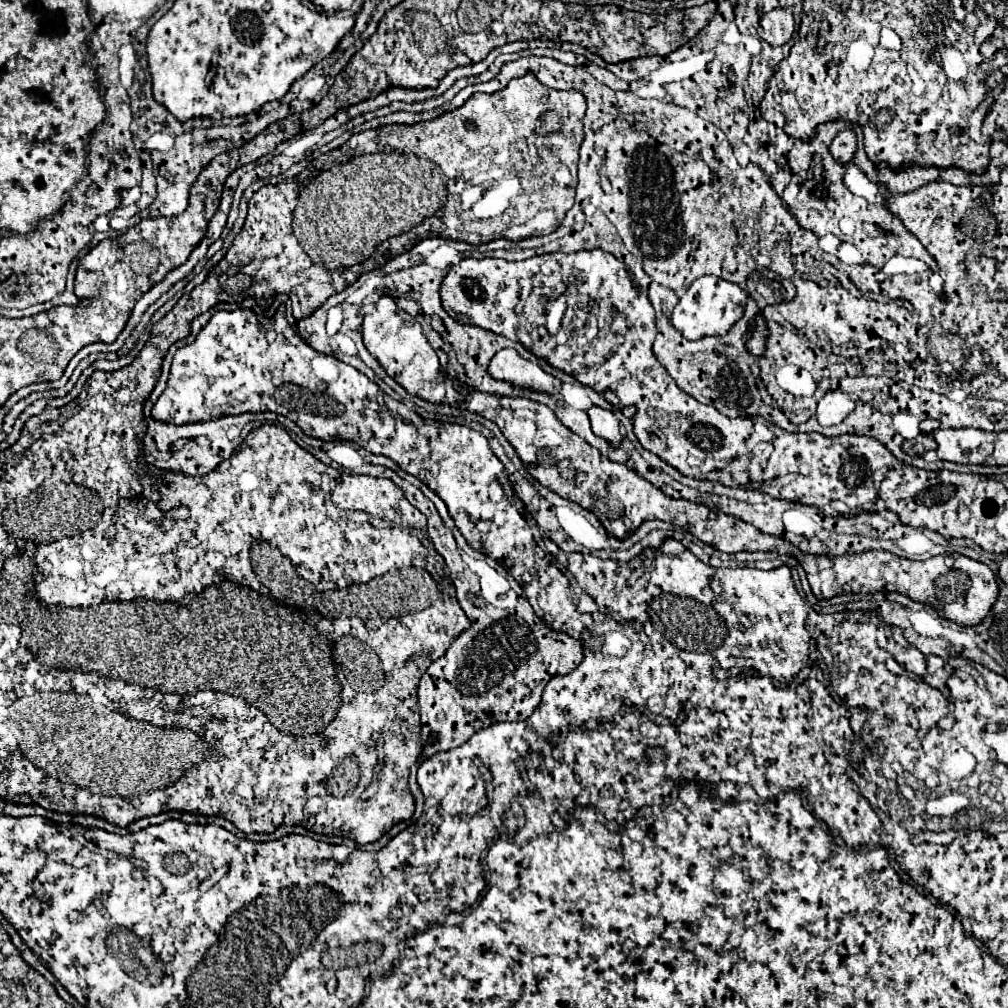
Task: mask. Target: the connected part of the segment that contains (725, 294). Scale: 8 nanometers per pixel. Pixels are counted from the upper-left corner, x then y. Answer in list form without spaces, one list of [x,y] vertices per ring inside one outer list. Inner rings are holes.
[[[704,275],[700,279],[696,279],[688,287],[688,291],[680,297],[680,301],[672,313],[672,323],[690,341],[702,339],[706,335],[724,335],[742,317],[744,307],[746,307],[746,291],[744,289],[740,289],[738,285],[724,281],[720,277]]]

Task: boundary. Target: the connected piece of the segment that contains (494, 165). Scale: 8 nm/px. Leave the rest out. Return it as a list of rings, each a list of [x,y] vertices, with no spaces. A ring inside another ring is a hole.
[[[526,73],[496,93],[474,93],[462,107],[446,111],[436,119],[360,131],[352,135],[346,145],[350,157],[358,157],[358,153],[424,157],[436,163],[446,177],[446,205],[432,217],[422,219],[414,229],[388,237],[386,245],[402,245],[402,253],[406,253],[428,237],[472,245],[490,243],[494,239],[520,241],[556,231],[574,205],[584,111],[584,95],[576,89],[550,89],[532,73]],[[548,111],[558,113],[560,123],[552,121],[550,127],[548,121],[544,121],[544,113]]]

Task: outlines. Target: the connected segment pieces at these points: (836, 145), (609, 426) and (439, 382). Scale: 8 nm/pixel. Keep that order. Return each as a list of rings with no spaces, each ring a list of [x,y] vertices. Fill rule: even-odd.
[[[844,129],[844,131],[840,131],[834,139],[832,139],[832,143],[830,143],[830,155],[838,161],[838,163],[842,163],[840,159],[852,159],[854,157],[854,153],[856,153],[856,133],[852,131],[852,129]]]
[[[593,405],[587,410],[587,414],[595,435],[604,437],[610,443],[622,441],[622,433],[618,431],[620,429],[620,421],[616,419],[616,415],[612,411]]]
[[[380,297],[372,313],[364,315],[362,335],[370,355],[376,357],[384,371],[390,373],[390,377],[398,381],[408,393],[418,395],[430,403],[454,405],[454,399],[446,399],[446,375],[440,371],[438,355],[424,337],[420,323],[408,313],[404,313],[400,307],[396,307],[390,297]]]

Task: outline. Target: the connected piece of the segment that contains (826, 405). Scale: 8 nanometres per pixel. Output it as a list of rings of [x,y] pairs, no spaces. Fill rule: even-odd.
[[[828,391],[818,401],[818,423],[820,425],[838,425],[854,411],[854,399],[850,399],[842,391]]]

